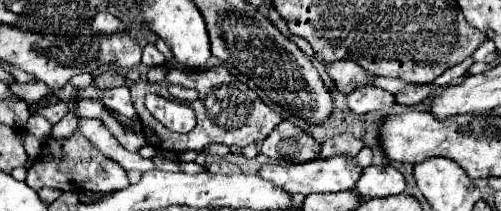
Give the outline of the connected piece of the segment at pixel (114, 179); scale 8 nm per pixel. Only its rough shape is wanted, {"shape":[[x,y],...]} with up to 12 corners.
{"shape":[[77,131],[49,139],[25,181],[43,187],[111,193],[127,171]]}

